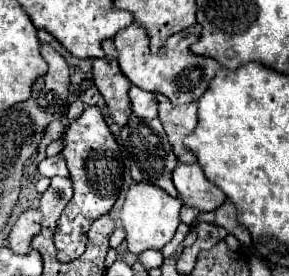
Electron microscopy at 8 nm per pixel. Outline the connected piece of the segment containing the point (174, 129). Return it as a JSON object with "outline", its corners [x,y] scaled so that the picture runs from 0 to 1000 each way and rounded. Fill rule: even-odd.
{"outline":[[[540,341],[547,362],[547,428],[567,457],[581,514],[630,594],[671,594],[678,565],[637,529],[637,493],[678,457],[678,370],[637,384],[595,384],[561,341]]]}

